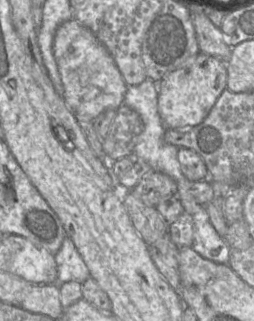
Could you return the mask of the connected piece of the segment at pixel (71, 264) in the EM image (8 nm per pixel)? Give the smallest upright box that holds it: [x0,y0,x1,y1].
[55,236,91,284]

